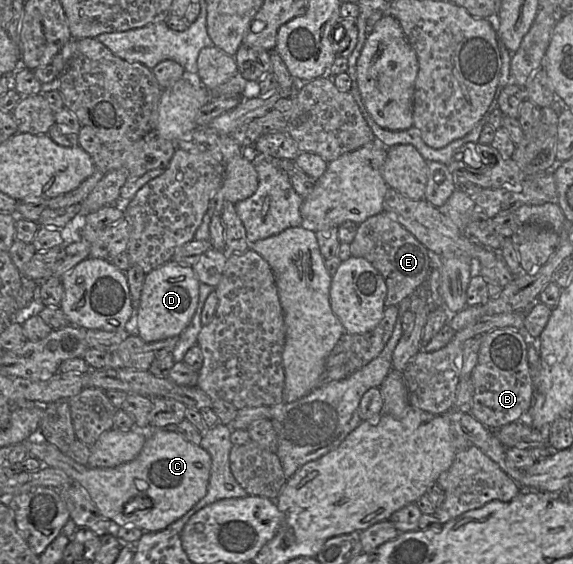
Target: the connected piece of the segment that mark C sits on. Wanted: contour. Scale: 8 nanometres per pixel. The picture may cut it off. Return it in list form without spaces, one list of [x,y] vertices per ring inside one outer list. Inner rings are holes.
[[[155,429],[153,435],[146,439],[140,453],[132,461],[112,468],[90,468],[77,463],[62,453],[56,446],[48,442],[22,442],[26,445],[29,456],[38,459],[43,466],[60,469],[73,481],[78,483],[88,494],[93,504],[102,516],[109,519],[114,527],[135,526],[144,532],[159,532],[184,516],[207,493],[211,469],[211,456],[202,447],[186,440],[178,432],[169,432],[164,429]],[[135,497],[147,497],[152,505],[149,508],[138,510],[130,514],[124,513],[124,505]]]

